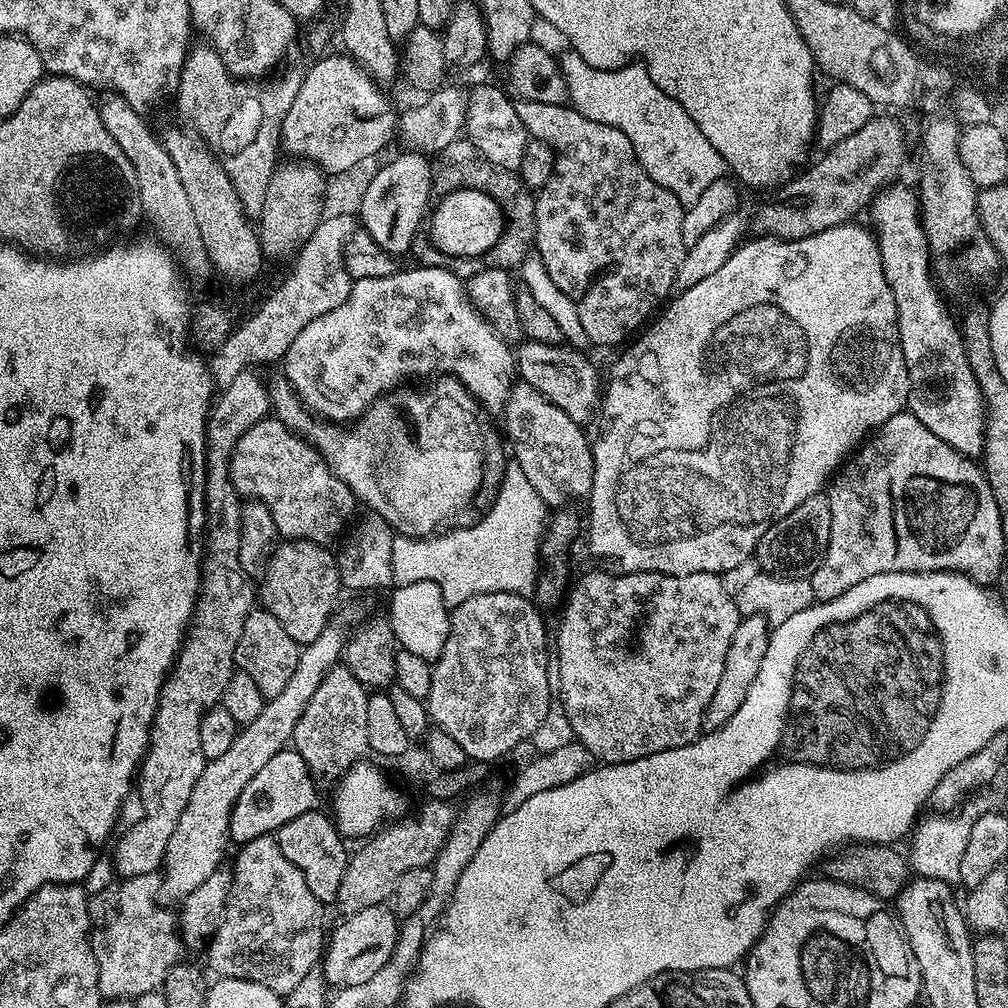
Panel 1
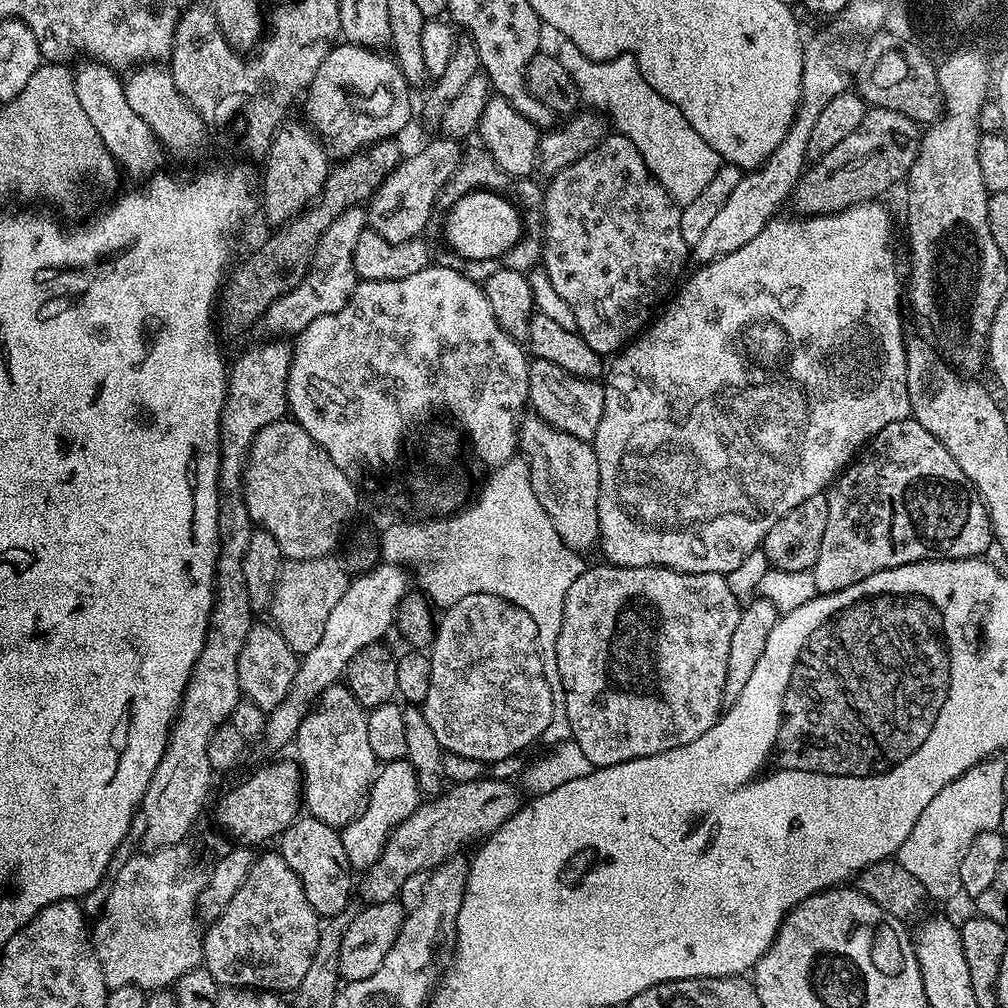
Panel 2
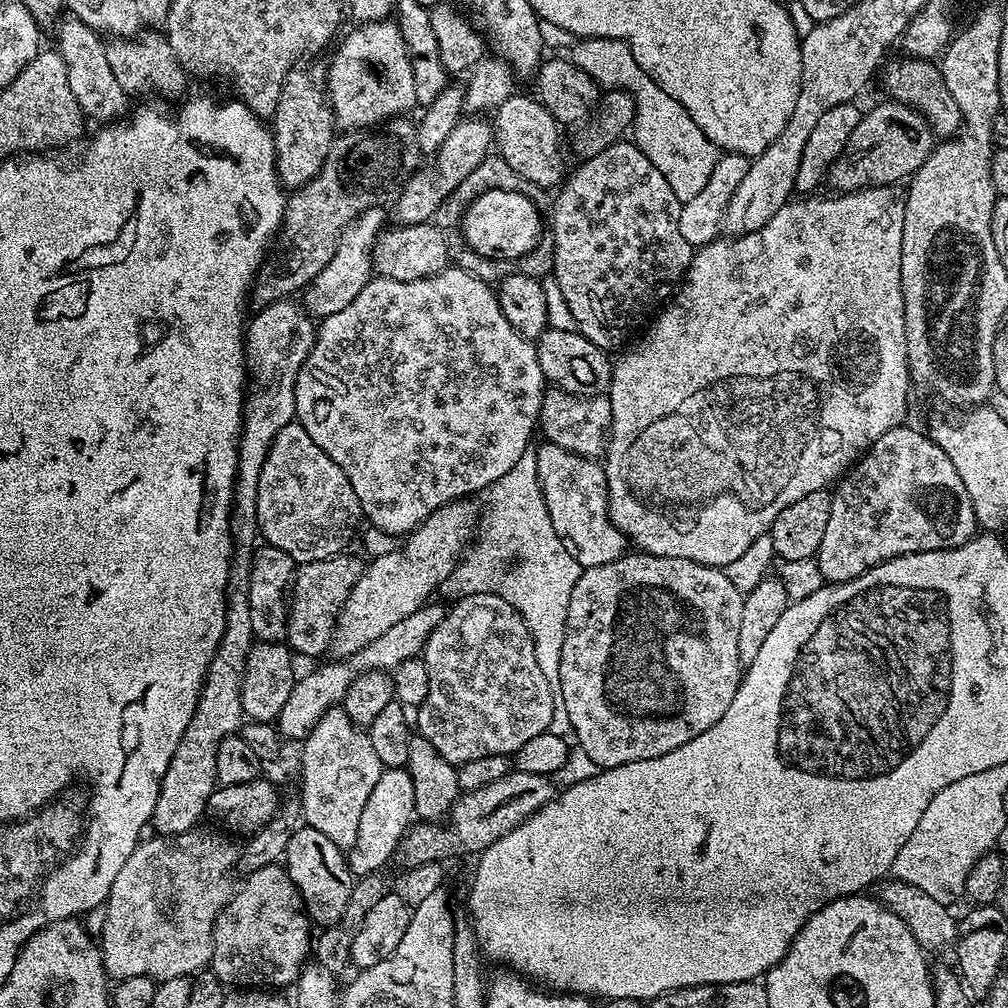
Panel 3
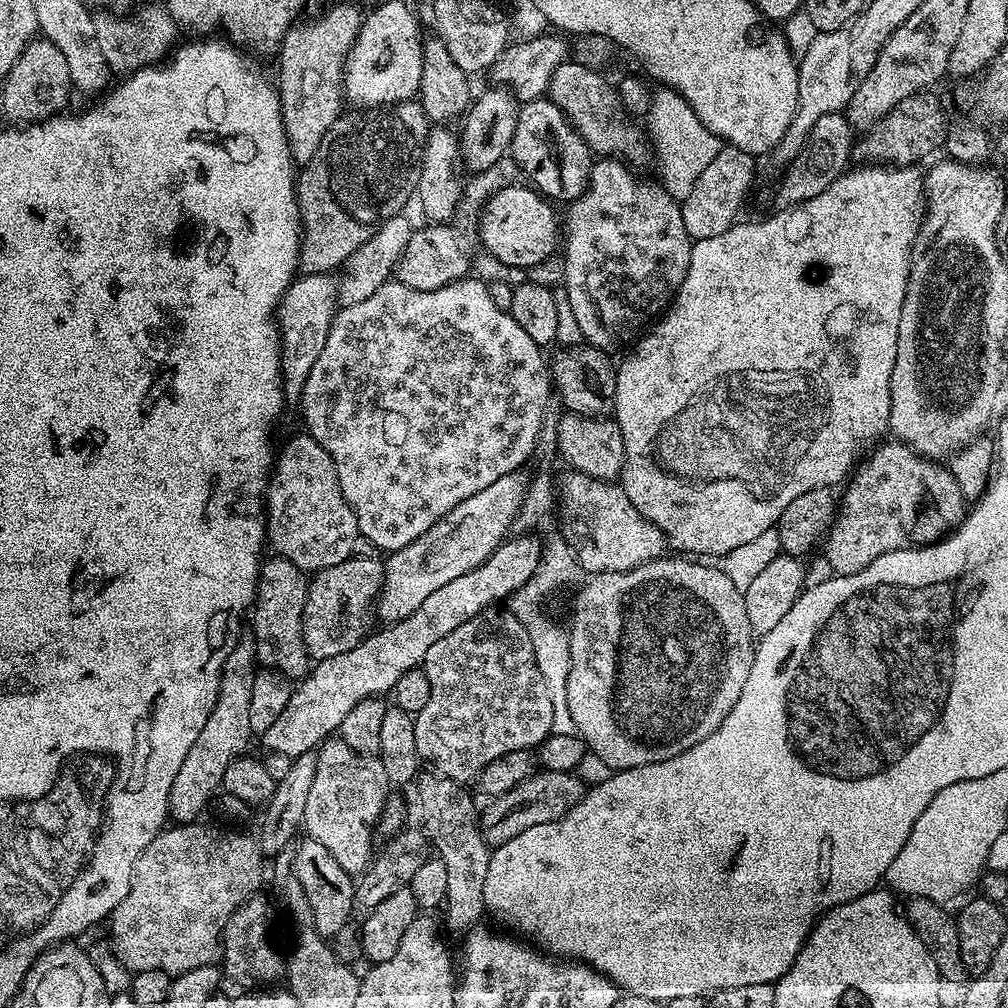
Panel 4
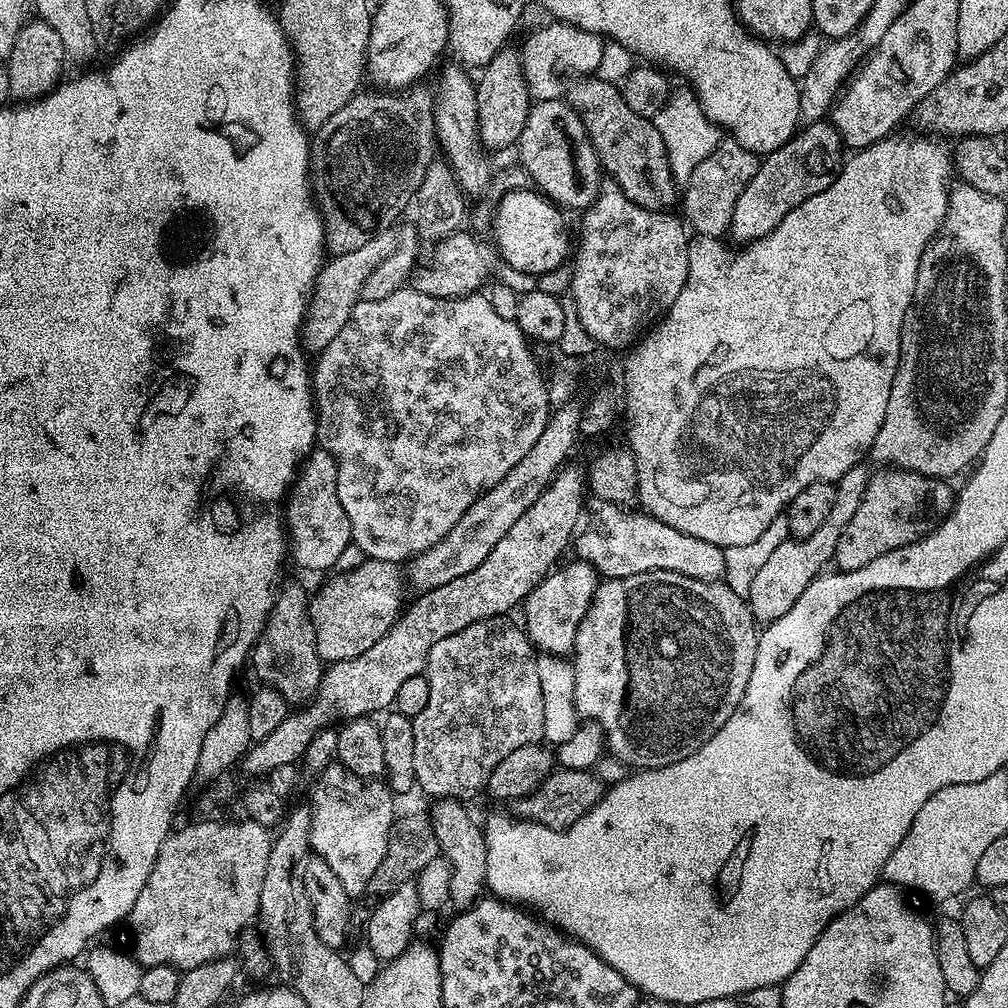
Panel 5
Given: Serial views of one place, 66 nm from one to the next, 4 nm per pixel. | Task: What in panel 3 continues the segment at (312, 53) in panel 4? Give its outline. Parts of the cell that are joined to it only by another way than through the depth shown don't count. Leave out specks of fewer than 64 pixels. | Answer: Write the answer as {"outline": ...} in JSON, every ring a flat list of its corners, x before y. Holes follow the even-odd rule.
{"outline":[[297,66,290,69,284,79,282,94,276,107,276,115,271,117,270,131,272,141,276,147,276,173,281,185,285,189,295,190,302,187,307,180,312,180,322,170,322,164,326,162,326,154,330,150,334,139,334,117,332,115,332,105,328,103,326,91,326,72,323,67,304,68]]}

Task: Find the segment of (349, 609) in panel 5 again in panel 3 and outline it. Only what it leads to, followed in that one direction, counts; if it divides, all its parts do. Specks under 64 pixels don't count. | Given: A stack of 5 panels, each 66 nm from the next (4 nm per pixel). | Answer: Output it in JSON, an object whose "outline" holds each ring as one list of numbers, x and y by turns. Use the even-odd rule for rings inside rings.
{"outline":[[338,555,325,561,310,562,297,567,290,589,288,610,288,634,286,643,297,657,320,656,332,647,332,633,336,631,336,620,340,617,342,606,365,565,356,556]]}

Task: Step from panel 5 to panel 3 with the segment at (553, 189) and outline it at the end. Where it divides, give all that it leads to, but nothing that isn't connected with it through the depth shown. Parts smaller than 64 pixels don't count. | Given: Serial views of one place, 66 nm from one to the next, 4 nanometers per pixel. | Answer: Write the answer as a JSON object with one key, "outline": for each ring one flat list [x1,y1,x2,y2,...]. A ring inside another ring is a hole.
{"outline":[[520,94,512,95,506,102,502,102,495,109,494,140,498,145,499,155,504,156,511,169,516,170,523,179,538,186,552,190,565,179,564,156,560,153,560,140,562,144,561,125,546,110,539,99]]}

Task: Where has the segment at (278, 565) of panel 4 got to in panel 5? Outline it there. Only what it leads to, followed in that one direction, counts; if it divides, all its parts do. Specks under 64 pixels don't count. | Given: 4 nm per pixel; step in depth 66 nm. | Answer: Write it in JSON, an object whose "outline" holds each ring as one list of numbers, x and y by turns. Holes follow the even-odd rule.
{"outline":[[285,583,279,589,272,612,250,657,250,668,267,687,276,689,292,706,303,706,320,689,325,665,318,654,314,622,308,613,310,592,300,584]]}

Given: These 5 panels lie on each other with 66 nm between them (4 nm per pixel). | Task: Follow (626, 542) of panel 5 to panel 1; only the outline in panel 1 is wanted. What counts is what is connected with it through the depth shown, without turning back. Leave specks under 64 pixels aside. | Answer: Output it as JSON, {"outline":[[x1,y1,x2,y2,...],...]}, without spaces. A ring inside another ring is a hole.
{"outline":[[516,382,512,385,502,419,511,459,522,466,527,480,534,485,534,490,538,490,538,498,542,498,545,506,560,510,571,505,568,504,571,500,591,497,596,460,592,457,590,436,588,440,585,429,574,422,566,410,558,410,558,406,534,390,534,386]]}

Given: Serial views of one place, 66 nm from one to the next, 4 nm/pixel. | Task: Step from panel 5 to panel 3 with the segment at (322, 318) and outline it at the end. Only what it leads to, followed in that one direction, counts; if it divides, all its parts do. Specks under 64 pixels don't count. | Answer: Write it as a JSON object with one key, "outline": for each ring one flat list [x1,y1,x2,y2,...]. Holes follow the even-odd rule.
{"outline":[[289,298,279,300,270,306,259,309,256,317,249,319,246,324,246,337,244,339,244,352,246,355,246,372,250,377,250,383,246,388,244,402,244,425,240,428,240,453,238,454,238,466,236,467,236,485,232,487,232,569,228,575,233,585,247,585,248,569,252,566,254,549,258,544,258,529,256,523,256,503,258,502,258,480,262,474,263,460,267,456,268,448,276,439,276,435,284,426,296,420,296,383,298,374,310,354,310,350,316,341,317,325,313,317,306,311,303,303]]}

